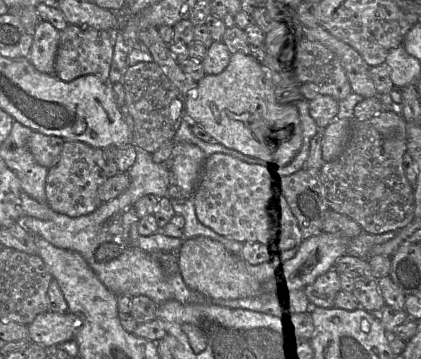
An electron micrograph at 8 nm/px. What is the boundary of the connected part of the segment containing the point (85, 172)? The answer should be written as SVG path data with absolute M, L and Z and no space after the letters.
M64 141L58 163L48 169L46 203L53 211L69 217L89 214L102 203L98 197L98 188L106 178L102 149L80 141Z

